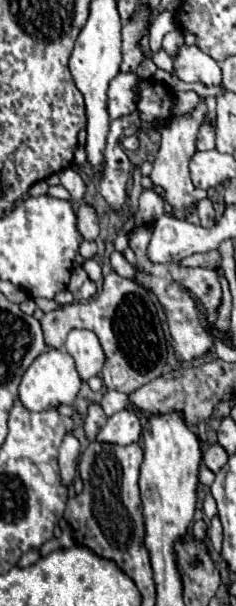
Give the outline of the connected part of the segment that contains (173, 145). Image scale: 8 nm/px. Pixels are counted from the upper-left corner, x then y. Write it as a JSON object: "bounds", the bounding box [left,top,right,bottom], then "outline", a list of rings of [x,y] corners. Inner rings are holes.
{"bounds":[149,100,207,218],"outline":[[[201,100],[189,114],[183,114],[179,120],[169,120],[169,124],[163,126],[163,130],[161,130],[161,136],[163,136],[161,148],[159,148],[157,156],[155,156],[153,172],[149,174],[153,186],[161,186],[165,190],[165,198],[173,206],[173,210],[175,210],[173,216],[177,216],[177,218],[185,218],[187,212],[189,212],[189,206],[197,204],[199,200],[203,200],[207,196],[207,192],[195,188],[191,184],[191,178],[189,178],[189,160],[197,152],[195,150],[195,138],[197,138],[199,126],[205,120],[205,114],[207,114],[207,106]]]}

